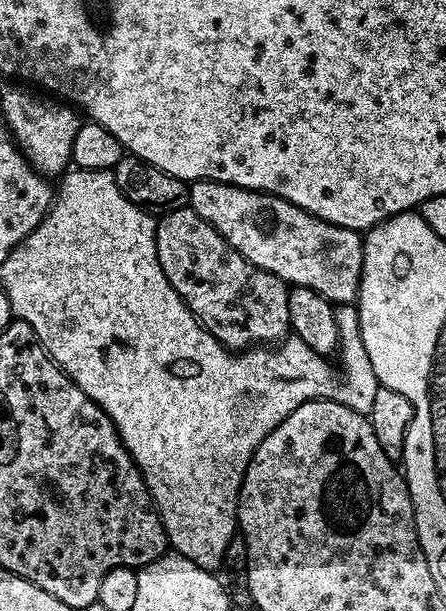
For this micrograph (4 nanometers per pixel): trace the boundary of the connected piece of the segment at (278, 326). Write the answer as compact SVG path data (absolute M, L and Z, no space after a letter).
M192 207L175 209L175 213L167 213L157 219L157 256L175 293L179 293L201 326L230 351L240 353L258 345L273 345L290 334L287 317L289 287L282 279L275 277L275 273L267 273L247 261L214 227L203 221L203 217L199 217L199 213L195 213Z

